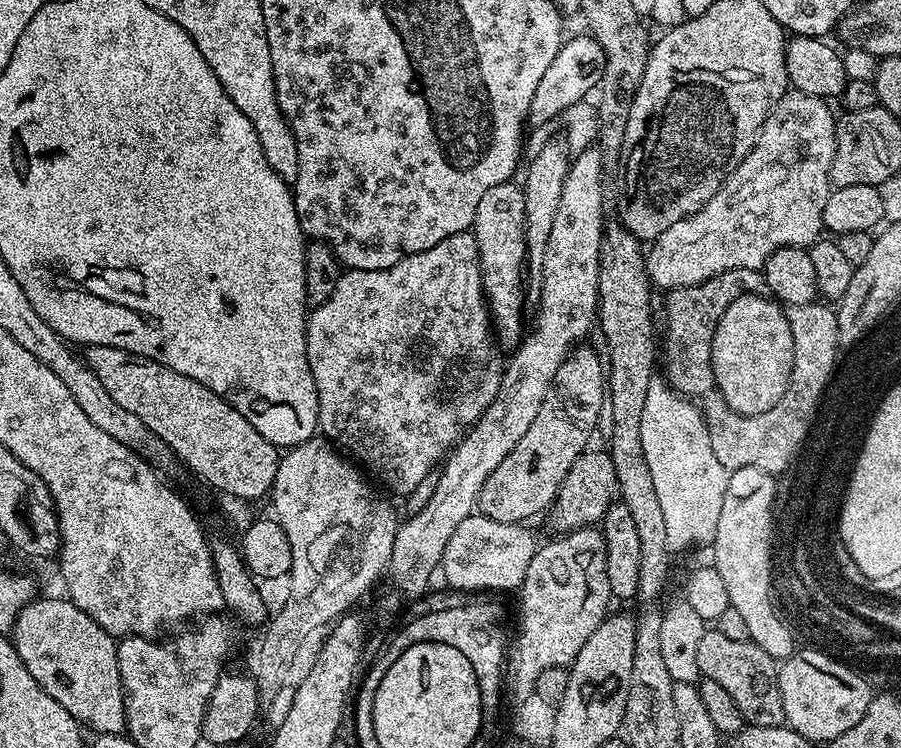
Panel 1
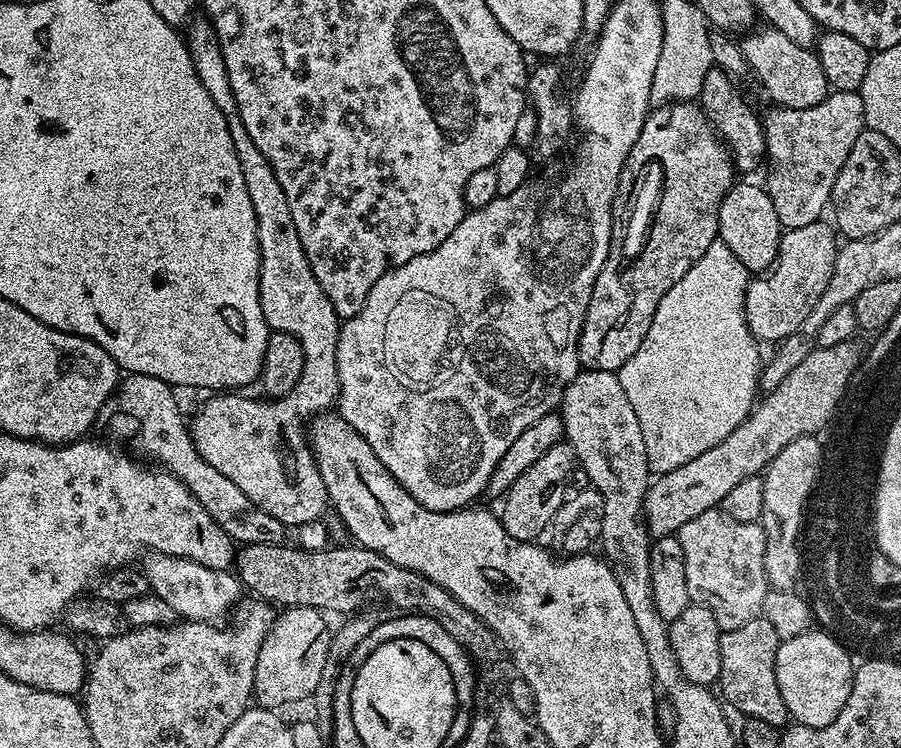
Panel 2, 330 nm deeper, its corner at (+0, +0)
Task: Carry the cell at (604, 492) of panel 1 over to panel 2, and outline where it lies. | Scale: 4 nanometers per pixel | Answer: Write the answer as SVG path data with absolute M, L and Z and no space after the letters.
M720 508L702 510L698 518L690 518L679 530L682 558L686 558L686 590L688 599L693 604L706 606L714 614L714 622L718 622L721 632L738 630L738 626L746 626L754 617L764 611L766 594L770 590L766 574L767 545L760 535L760 529L751 528L750 522L738 522L730 518Z

